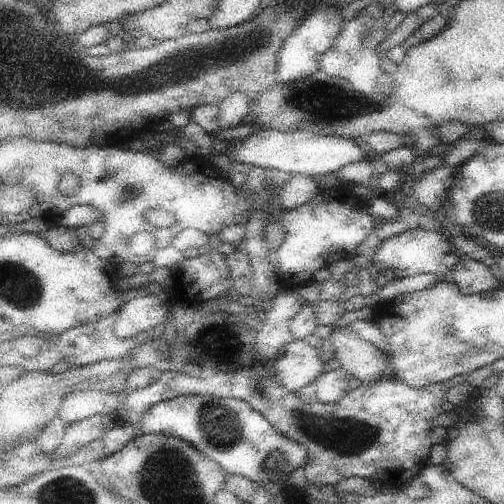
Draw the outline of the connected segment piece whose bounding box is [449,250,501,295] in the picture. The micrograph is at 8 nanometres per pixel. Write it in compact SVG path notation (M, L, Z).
M457 250L458 265L450 274L449 279L459 287L464 295L484 293L501 287L501 283L493 276L489 266L472 260L464 252Z

